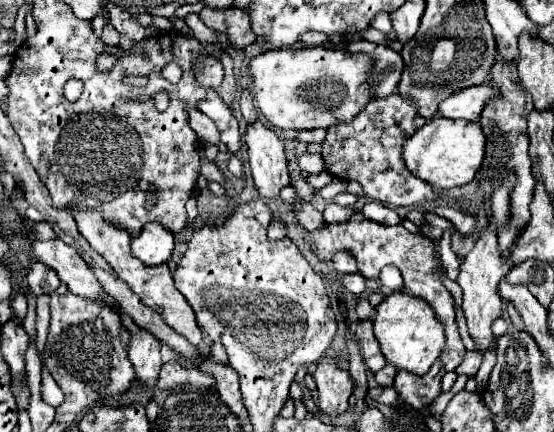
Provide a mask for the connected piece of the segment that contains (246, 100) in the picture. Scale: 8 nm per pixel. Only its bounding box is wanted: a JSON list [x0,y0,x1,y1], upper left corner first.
[240,90,258,124]

